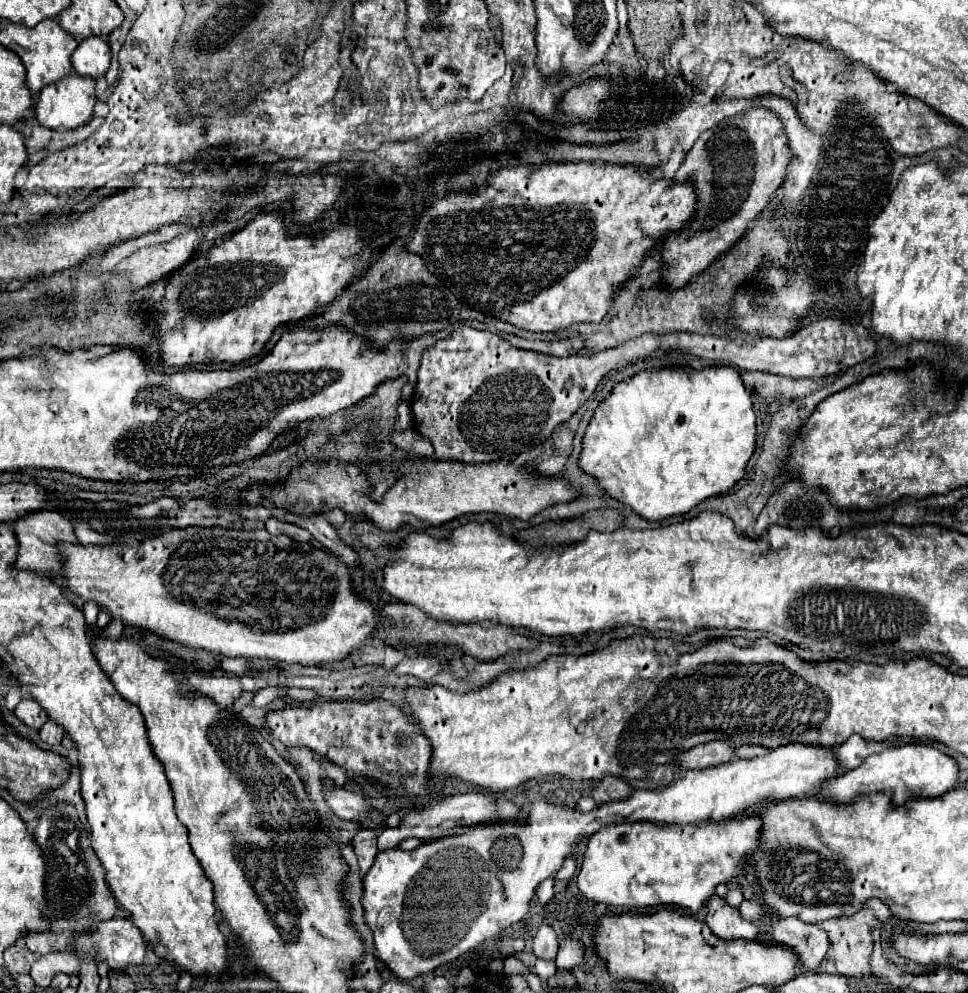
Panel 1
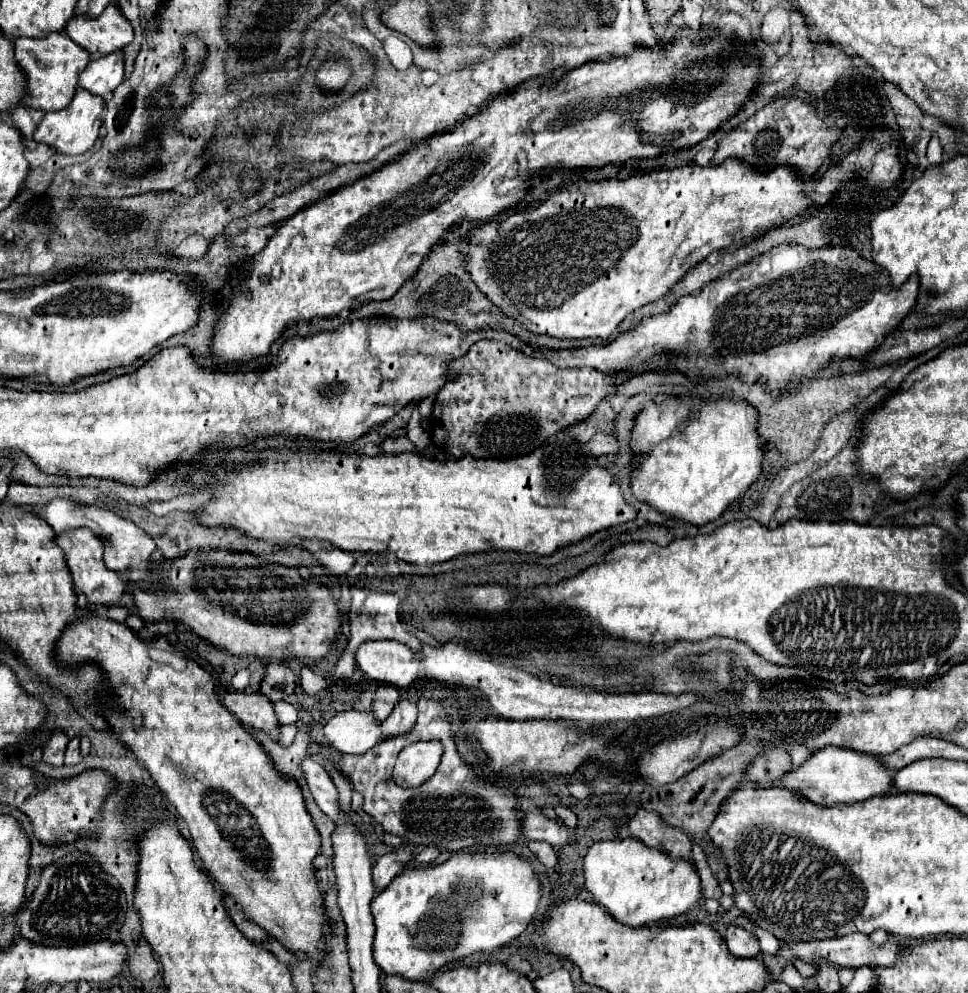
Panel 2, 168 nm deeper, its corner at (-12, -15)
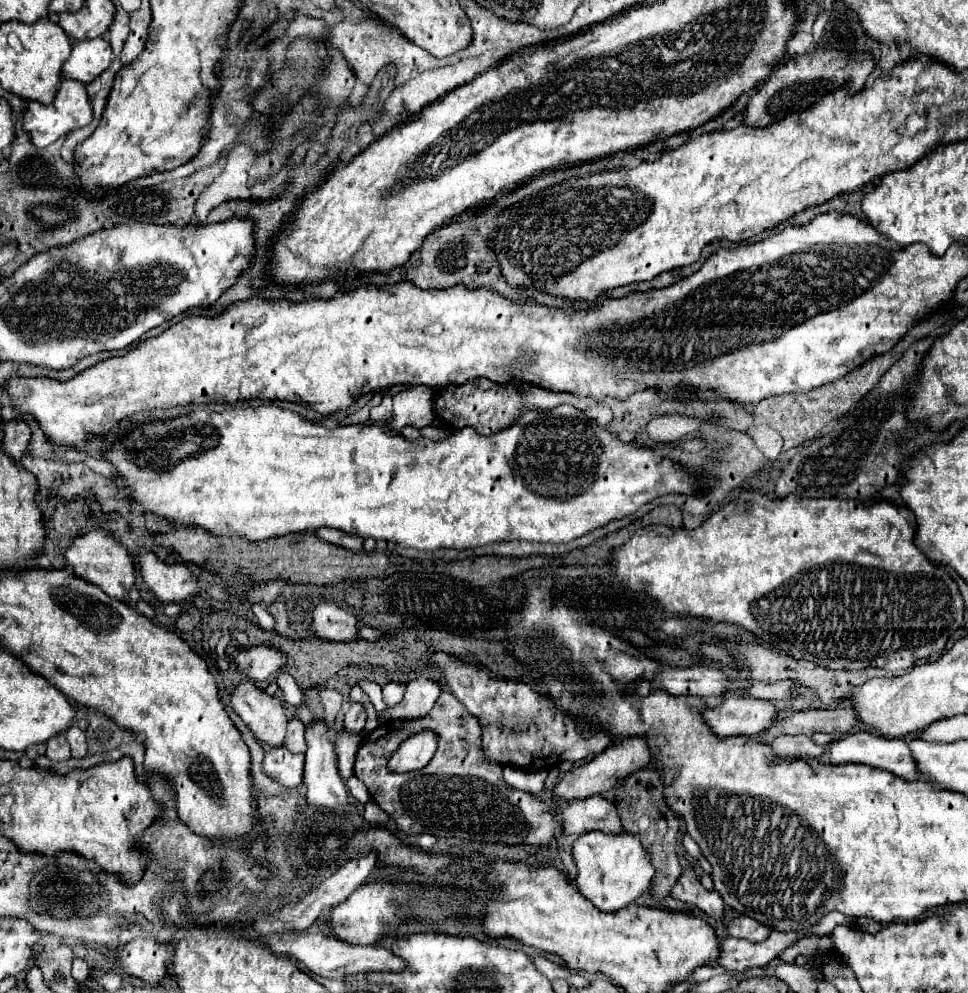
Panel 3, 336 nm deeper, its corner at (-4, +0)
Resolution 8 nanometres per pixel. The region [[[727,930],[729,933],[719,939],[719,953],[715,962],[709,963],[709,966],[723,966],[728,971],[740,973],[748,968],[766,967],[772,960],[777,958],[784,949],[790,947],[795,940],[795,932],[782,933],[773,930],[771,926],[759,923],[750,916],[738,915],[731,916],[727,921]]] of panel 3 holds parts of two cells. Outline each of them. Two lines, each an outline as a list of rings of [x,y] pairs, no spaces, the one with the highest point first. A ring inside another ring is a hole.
[[[731,916],[727,921],[727,930],[733,938],[749,940],[749,942],[764,942],[772,932],[771,926],[759,923],[750,916]]]
[[[773,930],[764,942],[749,942],[729,934],[720,937],[719,953],[709,966],[723,966],[728,971],[740,973],[748,968],[766,967],[795,940],[795,932]]]

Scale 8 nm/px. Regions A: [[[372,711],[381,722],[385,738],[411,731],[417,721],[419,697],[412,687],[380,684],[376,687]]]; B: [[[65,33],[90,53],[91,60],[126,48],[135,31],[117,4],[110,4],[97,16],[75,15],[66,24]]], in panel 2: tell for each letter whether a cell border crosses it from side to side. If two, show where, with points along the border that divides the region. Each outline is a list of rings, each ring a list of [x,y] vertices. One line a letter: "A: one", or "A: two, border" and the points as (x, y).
A: two, border (412, 692), (405, 696), (381, 722)
B: one

